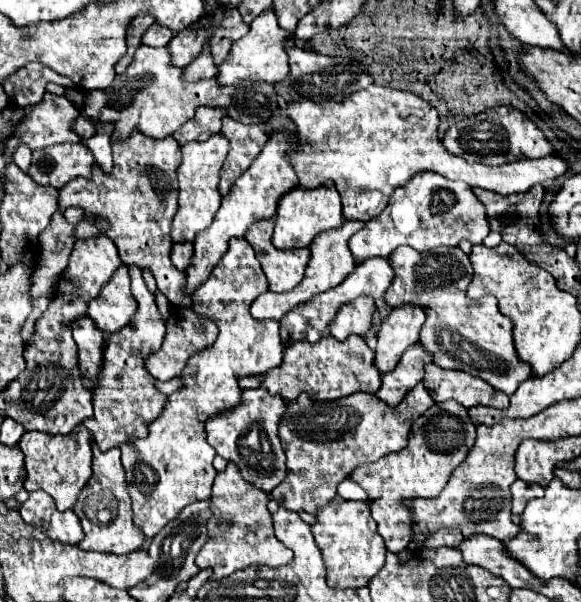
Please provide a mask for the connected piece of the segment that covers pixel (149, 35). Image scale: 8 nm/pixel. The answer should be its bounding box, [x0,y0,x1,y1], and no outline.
[143,23,173,47]

